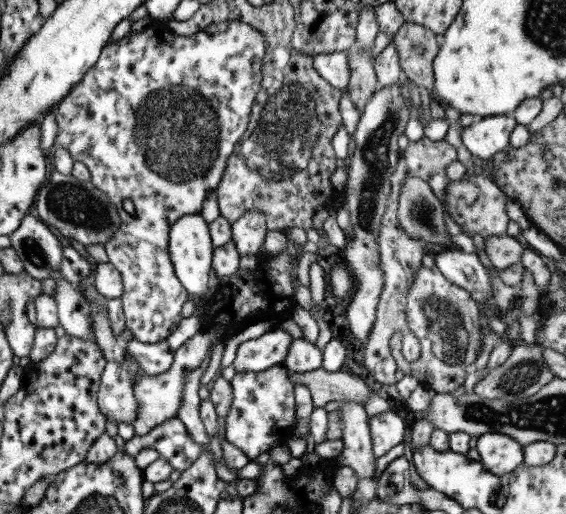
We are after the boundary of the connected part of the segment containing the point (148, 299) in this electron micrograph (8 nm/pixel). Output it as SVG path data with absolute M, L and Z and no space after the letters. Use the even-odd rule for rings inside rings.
M153 20L141 31L129 31L116 41L109 41L101 48L97 61L89 68L83 77L68 91L66 97L56 104L54 108L54 120L56 121L56 136L52 148L61 146L74 161L81 162L89 172L89 181L94 188L103 192L107 200L115 205L115 213L119 218L118 228L107 238L103 244L108 262L119 272L122 283L122 294L119 296L122 303L124 316L124 328L132 334L132 339L144 344L156 344L164 341L172 334L181 322L181 306L186 299L186 289L174 276L172 263L167 253L169 228L186 214L198 214L201 212L204 198L215 190L222 176L226 161L234 148L234 144L246 130L249 112L255 100L255 94L261 83L261 58L265 53L265 40L261 32L254 27L232 20L212 23L205 26L200 32L192 36L178 36L169 28L166 22ZM122 200L130 200L134 208L134 214L128 214L122 209Z

